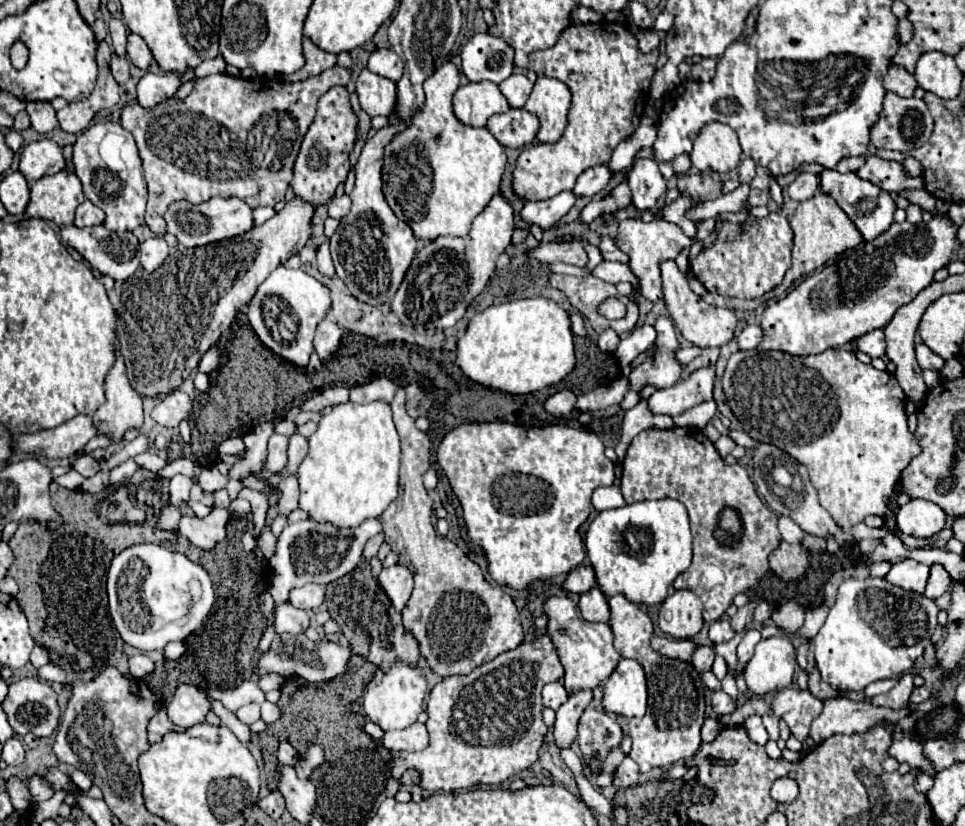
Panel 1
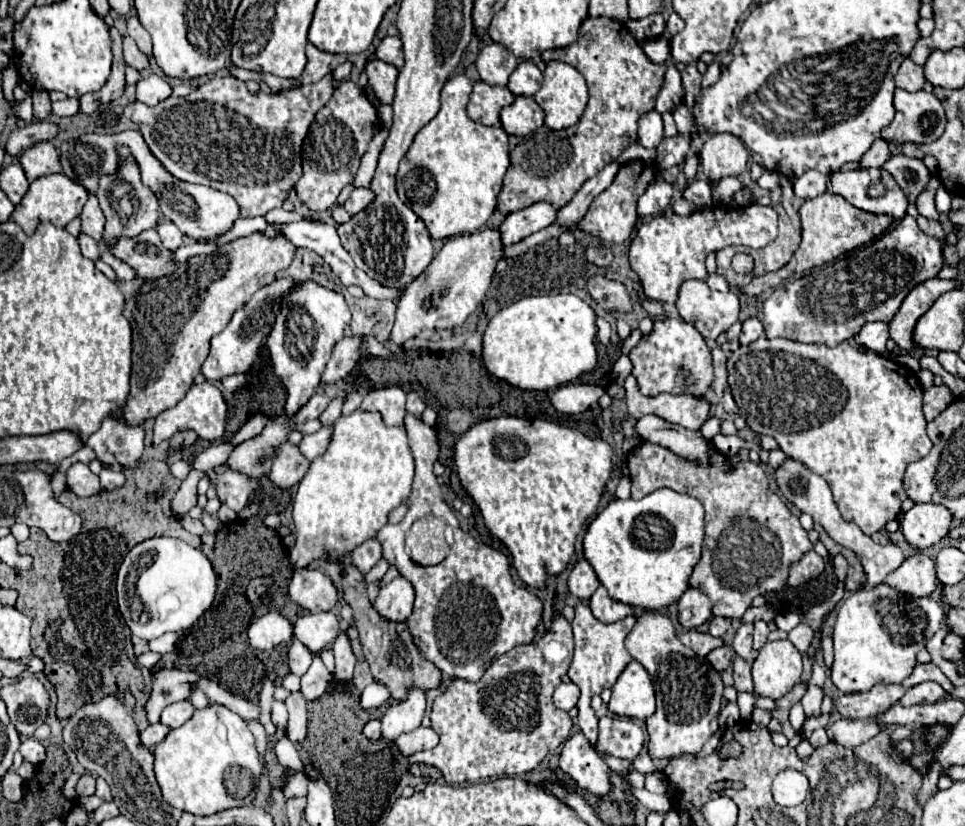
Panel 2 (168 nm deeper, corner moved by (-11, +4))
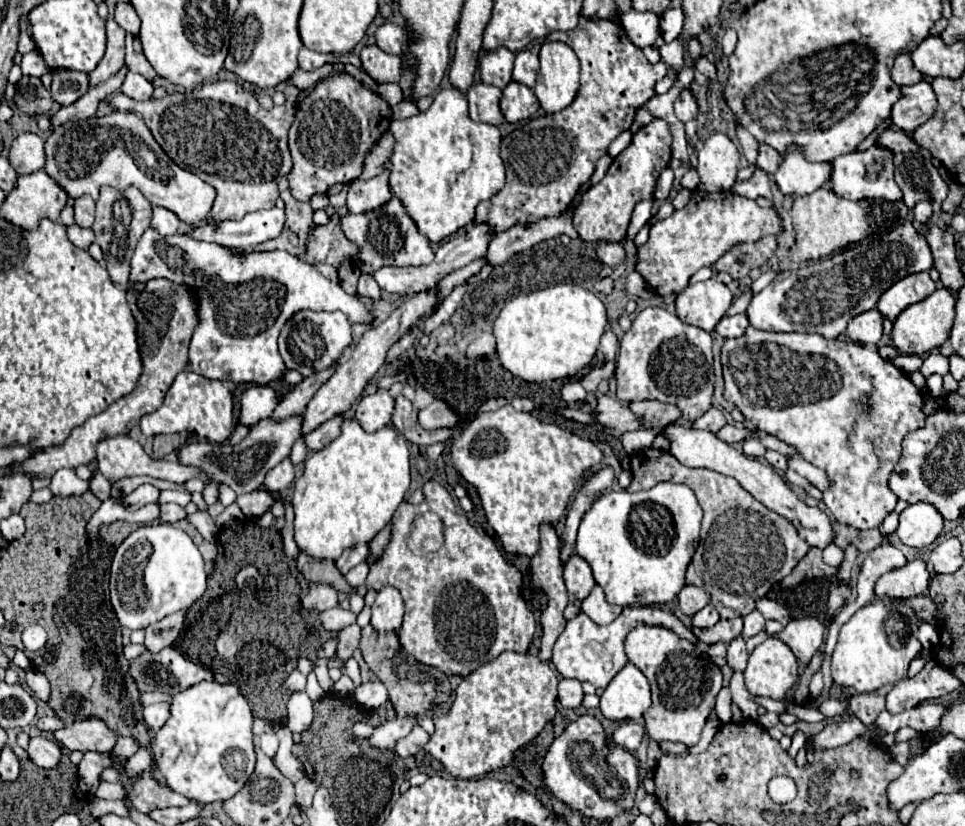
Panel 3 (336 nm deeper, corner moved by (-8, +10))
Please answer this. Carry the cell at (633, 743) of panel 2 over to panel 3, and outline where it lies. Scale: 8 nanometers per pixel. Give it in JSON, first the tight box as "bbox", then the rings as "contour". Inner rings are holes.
{"bbox":[612,719,644,751],"contour":[[[632,719],[620,721],[618,727],[616,727],[614,733],[612,733],[612,741],[614,741],[616,745],[628,749],[628,751],[636,751],[636,749],[640,747],[642,739],[644,739],[644,727],[638,725],[638,723],[632,721]]]}

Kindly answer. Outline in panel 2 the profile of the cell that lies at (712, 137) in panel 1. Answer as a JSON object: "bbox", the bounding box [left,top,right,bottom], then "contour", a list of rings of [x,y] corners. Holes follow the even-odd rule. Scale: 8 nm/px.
{"bbox":[701,133,747,183],"contour":[[[731,133],[711,135],[701,149],[701,169],[709,183],[737,177],[747,167],[747,151],[739,137]]]}

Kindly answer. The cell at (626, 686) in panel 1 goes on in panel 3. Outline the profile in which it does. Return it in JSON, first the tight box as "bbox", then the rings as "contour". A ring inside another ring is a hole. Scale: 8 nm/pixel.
{"bbox":[600,663,650,719],"contour":[[[626,663],[620,673],[608,683],[600,697],[600,711],[606,719],[640,719],[650,707],[650,685],[644,673]]]}

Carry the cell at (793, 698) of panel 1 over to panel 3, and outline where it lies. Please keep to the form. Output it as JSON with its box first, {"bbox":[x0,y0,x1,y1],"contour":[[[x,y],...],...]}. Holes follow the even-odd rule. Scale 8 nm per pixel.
{"bbox":[848,693,886,723],"contour":[[[858,693],[848,699],[848,713],[856,715],[864,723],[872,723],[884,709],[886,709],[886,697],[878,693]]]}

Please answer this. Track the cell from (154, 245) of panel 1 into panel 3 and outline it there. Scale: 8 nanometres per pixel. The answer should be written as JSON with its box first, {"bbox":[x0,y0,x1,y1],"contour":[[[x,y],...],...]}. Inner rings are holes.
{"bbox":[152,209,180,237],"contour":[[[154,209],[154,217],[152,217],[152,229],[156,229],[162,237],[170,237],[176,235],[180,227],[178,217],[174,217],[174,213],[170,213],[168,209]]]}

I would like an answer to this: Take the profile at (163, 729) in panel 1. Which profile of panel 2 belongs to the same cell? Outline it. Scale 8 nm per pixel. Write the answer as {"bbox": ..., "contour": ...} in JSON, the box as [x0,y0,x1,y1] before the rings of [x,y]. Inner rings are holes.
{"bbox":[139,723,169,747],"contour":[[[157,723],[157,725],[149,725],[145,731],[141,731],[141,733],[139,733],[139,739],[141,739],[141,745],[153,747],[153,745],[157,745],[159,741],[163,741],[167,733],[169,733],[169,727]]]}

